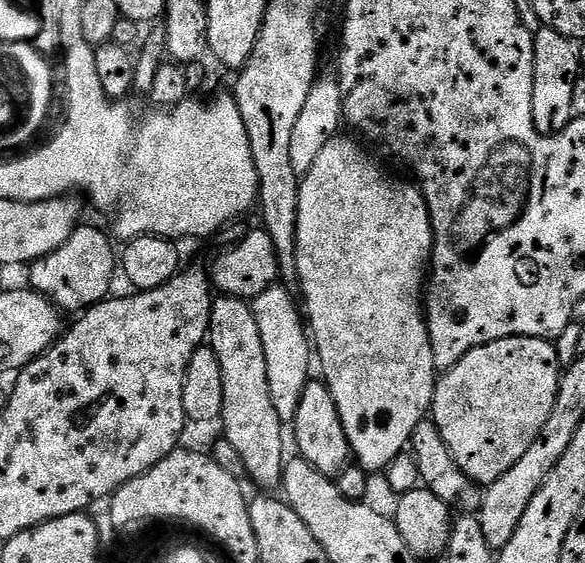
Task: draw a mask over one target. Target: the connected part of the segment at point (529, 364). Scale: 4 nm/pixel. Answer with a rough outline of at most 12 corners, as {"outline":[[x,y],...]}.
{"outline":[[542,337],[469,351],[435,382],[449,455],[492,485],[559,394]]}

